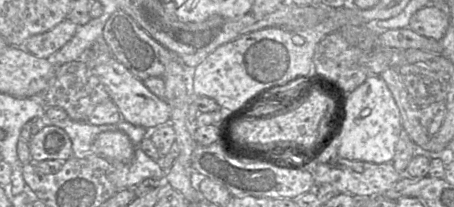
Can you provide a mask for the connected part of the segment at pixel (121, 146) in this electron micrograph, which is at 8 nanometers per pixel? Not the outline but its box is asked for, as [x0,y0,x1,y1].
[95,131,136,163]

